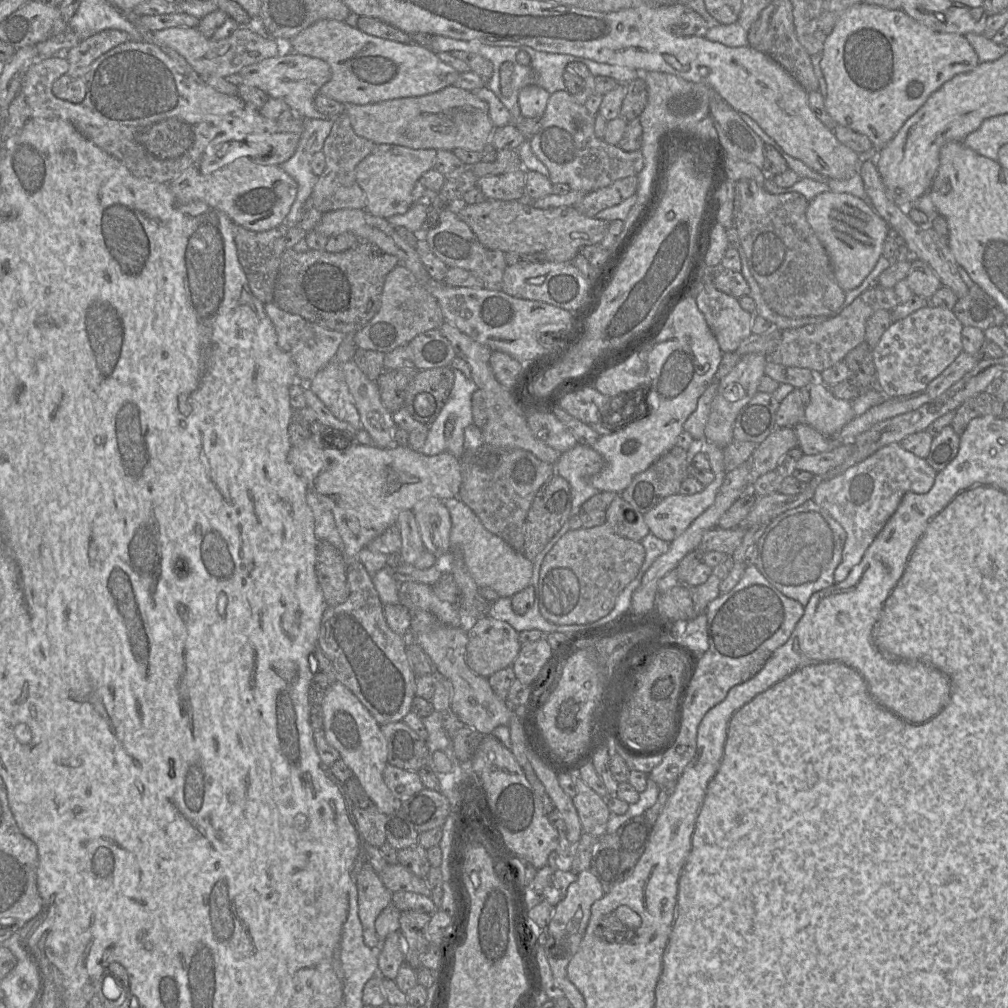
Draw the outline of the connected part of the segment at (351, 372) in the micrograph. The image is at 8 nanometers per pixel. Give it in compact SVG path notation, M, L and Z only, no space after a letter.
M353 360L341 364L341 367L362 427L369 433L375 446L399 446L394 439L397 425L393 413L383 404L377 383L371 381Z

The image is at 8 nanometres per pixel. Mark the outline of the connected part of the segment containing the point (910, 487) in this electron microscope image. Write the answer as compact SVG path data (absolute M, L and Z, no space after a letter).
M893 442L844 473L818 485L812 500L840 523L847 534L841 562L834 572L835 583L844 581L852 568L862 560L903 496L908 492L927 493L937 473L925 459L905 450L900 443Z

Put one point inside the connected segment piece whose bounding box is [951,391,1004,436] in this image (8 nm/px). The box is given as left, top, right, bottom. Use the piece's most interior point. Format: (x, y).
(983, 404)

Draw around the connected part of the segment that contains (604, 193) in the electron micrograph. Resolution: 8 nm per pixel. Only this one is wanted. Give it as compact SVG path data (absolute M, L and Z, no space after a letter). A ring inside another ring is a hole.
M637 176L618 179L606 187L588 192L574 207L585 216L595 217L599 211L617 205L633 195L637 184Z

